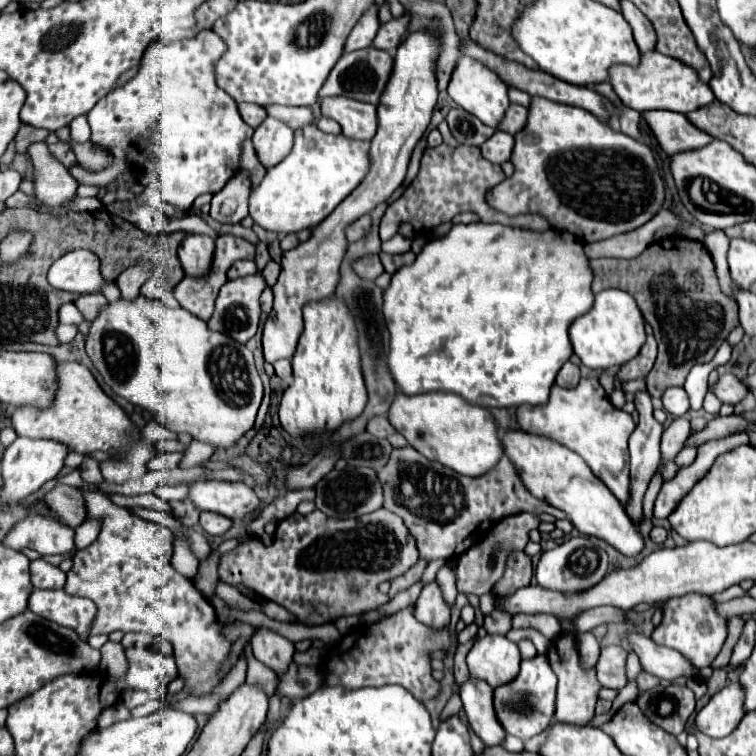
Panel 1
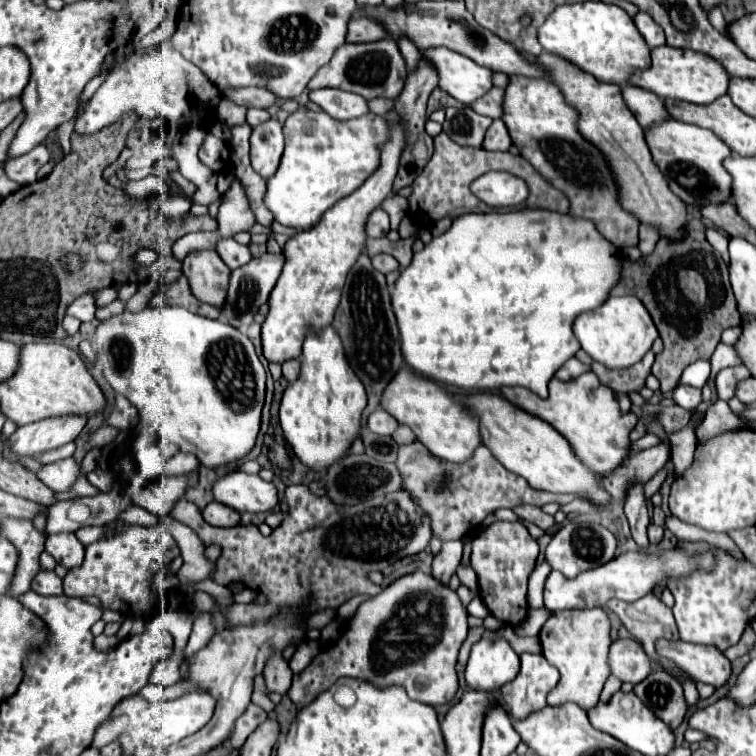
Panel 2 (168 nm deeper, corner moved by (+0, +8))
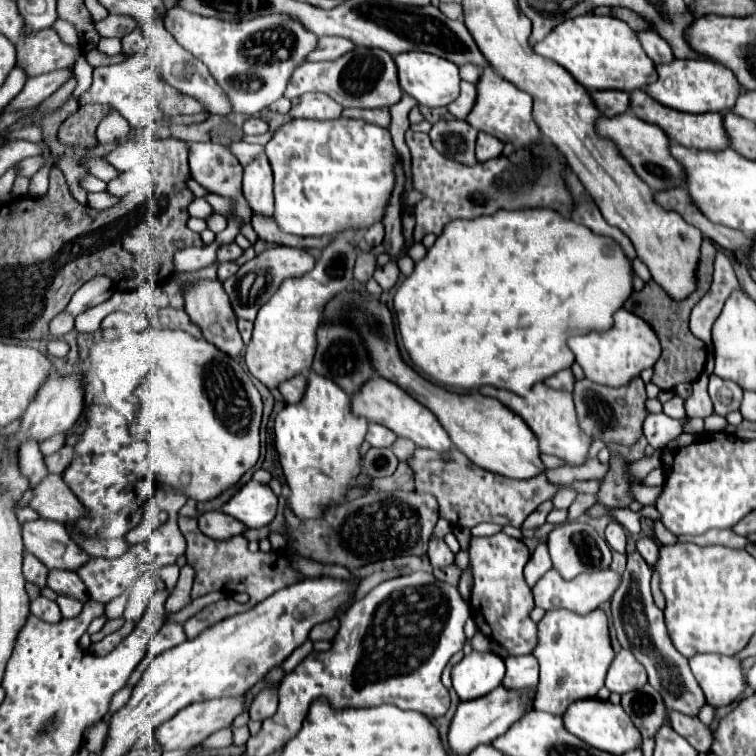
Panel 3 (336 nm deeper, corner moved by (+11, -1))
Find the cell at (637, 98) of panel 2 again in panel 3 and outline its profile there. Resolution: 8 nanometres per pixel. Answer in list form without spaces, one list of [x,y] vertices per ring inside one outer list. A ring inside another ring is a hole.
[[[594,91],[592,97],[604,117],[616,117],[630,109],[630,95],[626,91]]]

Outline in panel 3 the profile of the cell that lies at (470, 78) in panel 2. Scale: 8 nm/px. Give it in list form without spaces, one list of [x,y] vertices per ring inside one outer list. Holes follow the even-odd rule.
[[[412,51],[412,53],[400,53],[394,57],[398,73],[400,73],[400,87],[412,95],[420,105],[426,107],[446,107],[452,101],[456,101],[456,97],[460,95],[460,69],[450,63],[448,59],[442,57],[434,57],[430,53],[420,53],[420,51]]]

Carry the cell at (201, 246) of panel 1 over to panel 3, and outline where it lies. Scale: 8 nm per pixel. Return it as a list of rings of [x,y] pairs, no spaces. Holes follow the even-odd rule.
[[[196,279],[196,281],[188,283],[184,287],[184,311],[190,315],[190,319],[196,325],[200,325],[204,339],[214,343],[224,353],[236,357],[244,349],[242,337],[240,337],[238,327],[236,327],[236,315],[230,307],[228,295],[224,293],[222,283],[218,279]]]

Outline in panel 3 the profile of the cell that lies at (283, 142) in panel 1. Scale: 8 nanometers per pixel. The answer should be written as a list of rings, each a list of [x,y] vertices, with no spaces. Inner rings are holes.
[[[266,153],[256,155],[244,167],[244,181],[242,181],[244,197],[248,199],[254,213],[272,215],[274,211],[274,195],[272,195],[272,169]]]

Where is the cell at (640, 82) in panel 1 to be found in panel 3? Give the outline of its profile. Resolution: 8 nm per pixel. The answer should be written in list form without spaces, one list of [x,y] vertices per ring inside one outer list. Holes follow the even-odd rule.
[[[674,59],[668,65],[656,65],[658,81],[642,87],[652,99],[668,105],[670,109],[680,109],[686,113],[708,113],[708,111],[730,111],[740,95],[740,85],[730,69],[714,61],[700,59]]]

